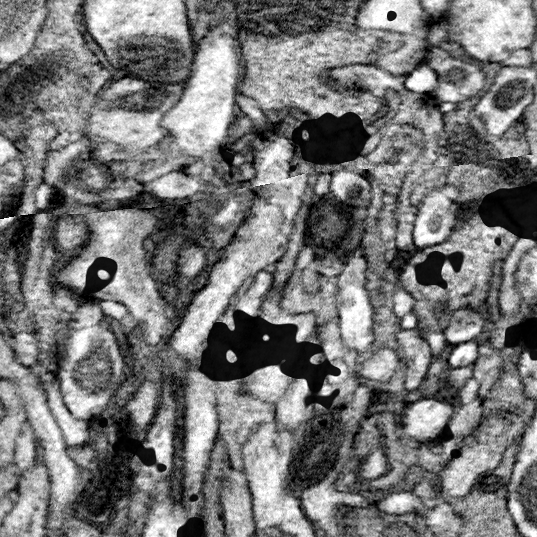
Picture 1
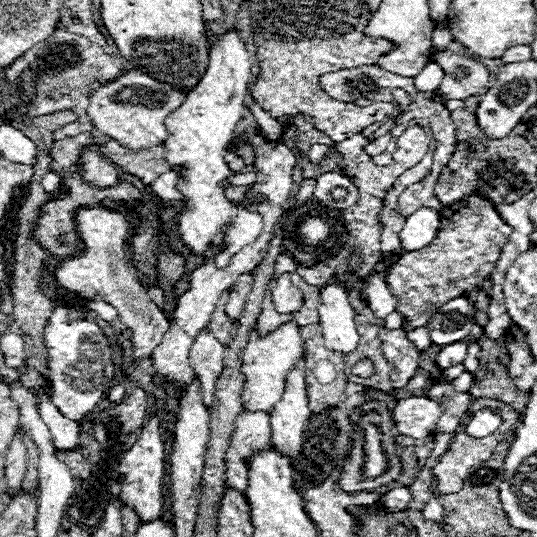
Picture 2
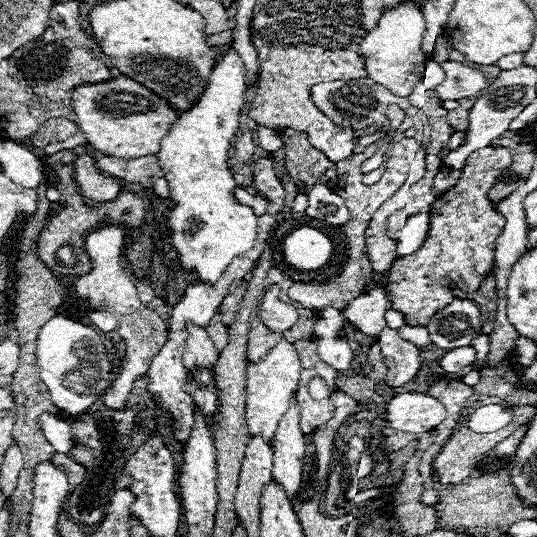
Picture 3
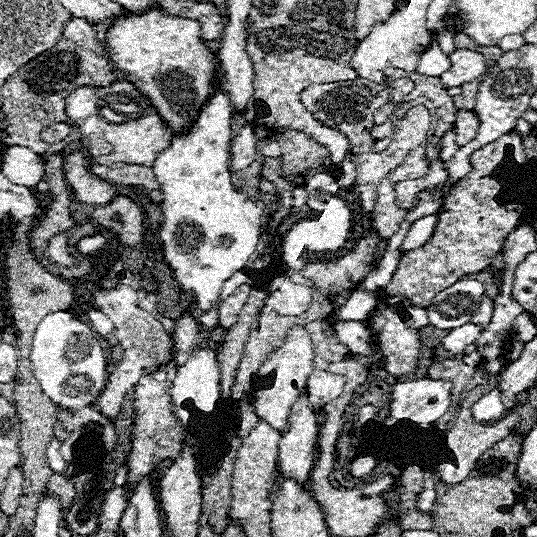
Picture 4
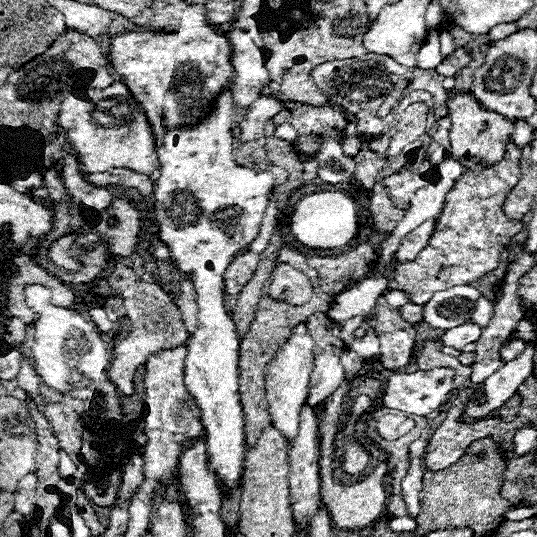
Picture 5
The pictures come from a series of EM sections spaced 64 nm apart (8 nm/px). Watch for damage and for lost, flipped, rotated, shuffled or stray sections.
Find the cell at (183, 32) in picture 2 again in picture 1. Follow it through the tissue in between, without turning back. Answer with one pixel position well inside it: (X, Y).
(142, 24)

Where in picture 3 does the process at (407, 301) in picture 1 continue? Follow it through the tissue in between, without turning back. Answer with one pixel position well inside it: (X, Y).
(369, 314)

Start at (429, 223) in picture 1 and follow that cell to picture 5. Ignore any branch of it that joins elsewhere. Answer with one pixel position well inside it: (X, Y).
(419, 238)

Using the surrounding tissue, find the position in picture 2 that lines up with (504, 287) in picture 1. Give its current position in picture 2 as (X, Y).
(493, 291)

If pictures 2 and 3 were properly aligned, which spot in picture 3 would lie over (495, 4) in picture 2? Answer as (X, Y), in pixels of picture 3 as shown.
(495, 14)

